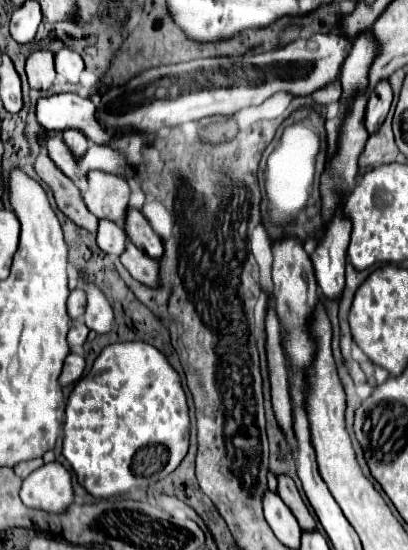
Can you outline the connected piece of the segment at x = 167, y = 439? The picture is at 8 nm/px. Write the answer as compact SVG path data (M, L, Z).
M145 341L111 343L69 395L63 455L89 495L109 499L173 473L189 451L189 429L187 397L167 357Z

